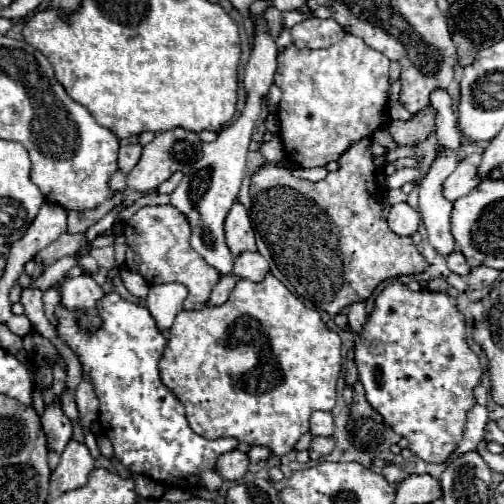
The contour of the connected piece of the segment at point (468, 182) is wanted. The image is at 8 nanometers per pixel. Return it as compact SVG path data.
M469 155L447 177L447 181L443 183L443 193L449 201L457 201L459 197L471 193L481 183L481 179L477 177L477 165L479 163L481 163L481 155Z

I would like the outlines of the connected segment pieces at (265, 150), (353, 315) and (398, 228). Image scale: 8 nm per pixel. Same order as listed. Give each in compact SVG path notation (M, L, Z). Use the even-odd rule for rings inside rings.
M273 135L271 141L262 144L260 152L265 161L269 163L279 163L279 161L283 161L283 157L285 157L285 149L283 149L281 137L279 137L279 135Z
M353 303L349 309L347 309L347 317L349 317L349 327L351 327L351 333L361 333L365 321L367 321L367 309L365 309L365 303Z
M395 203L389 209L387 223L393 229L393 233L407 237L407 235L413 235L419 229L421 217L419 217L419 211L409 207L407 203Z

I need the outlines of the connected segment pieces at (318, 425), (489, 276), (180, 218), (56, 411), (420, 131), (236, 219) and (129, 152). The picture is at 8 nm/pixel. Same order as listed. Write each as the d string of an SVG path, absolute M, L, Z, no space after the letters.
M315 411L309 419L309 425L311 425L309 433L313 437L319 437L319 435L331 437L333 435L333 417L327 411Z
M481 265L481 267L475 267L475 269L471 269L471 273L469 273L469 277L467 277L467 281L469 281L469 287L471 289L483 289L483 287L487 287L487 285L491 285L497 277L499 277L499 269L493 269L493 267L485 267L485 265Z
M153 205L141 207L123 227L127 237L125 267L133 273L139 273L149 285L155 283L183 283L189 289L189 295L183 303L183 309L197 311L207 305L213 285L219 281L219 273L205 263L205 259L189 245L191 227L187 217L173 205Z
M60 398L45 409L45 413L41 415L41 423L43 423L43 431L47 433L49 449L61 453L73 435L73 423L64 414Z
M421 109L409 121L393 121L387 125L387 129L399 145L415 145L427 139L427 135L435 129L435 109Z
M239 201L233 205L233 209L229 211L229 217L225 219L225 237L227 237L229 249L235 257L245 251L257 251L249 215Z
M139 143L135 145L125 145L119 149L119 169L129 173L129 169L133 169L133 165L137 165L139 157L141 157L143 147Z

